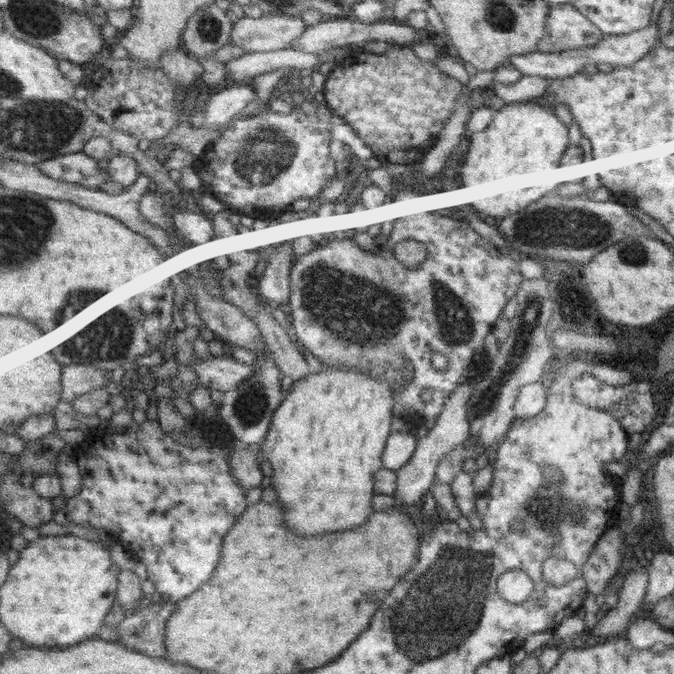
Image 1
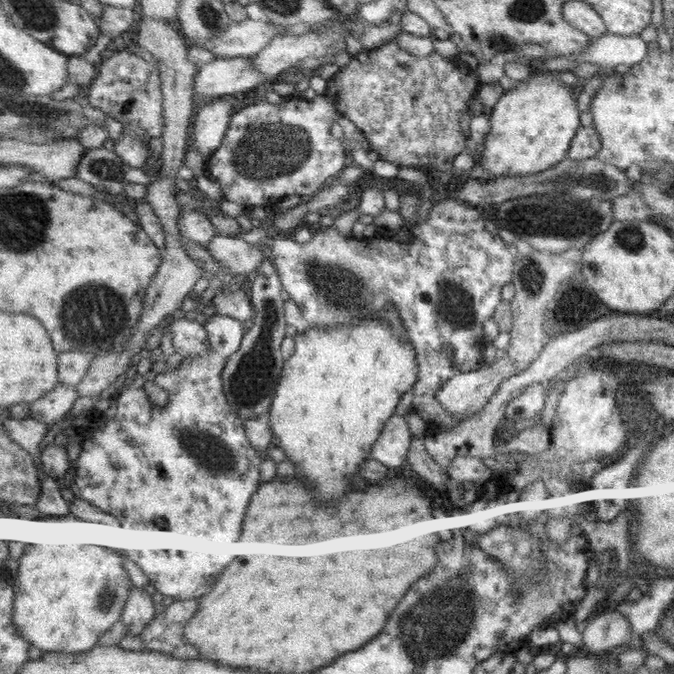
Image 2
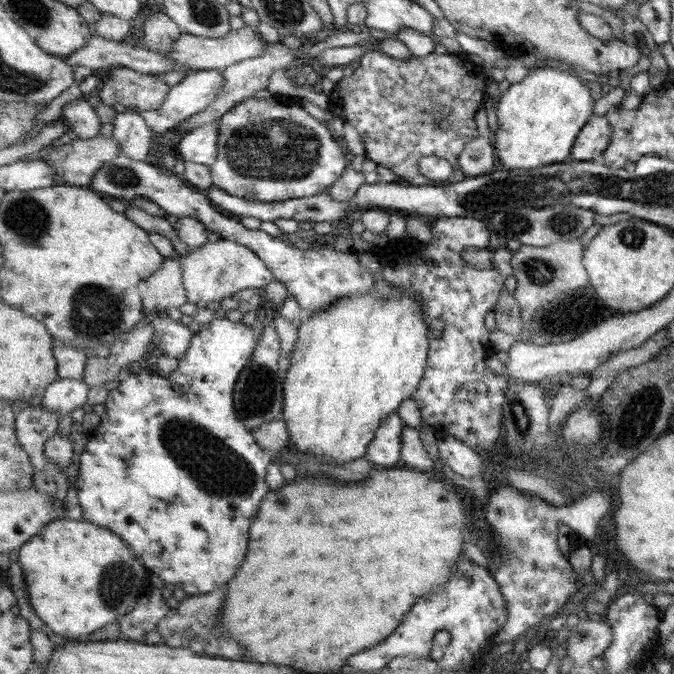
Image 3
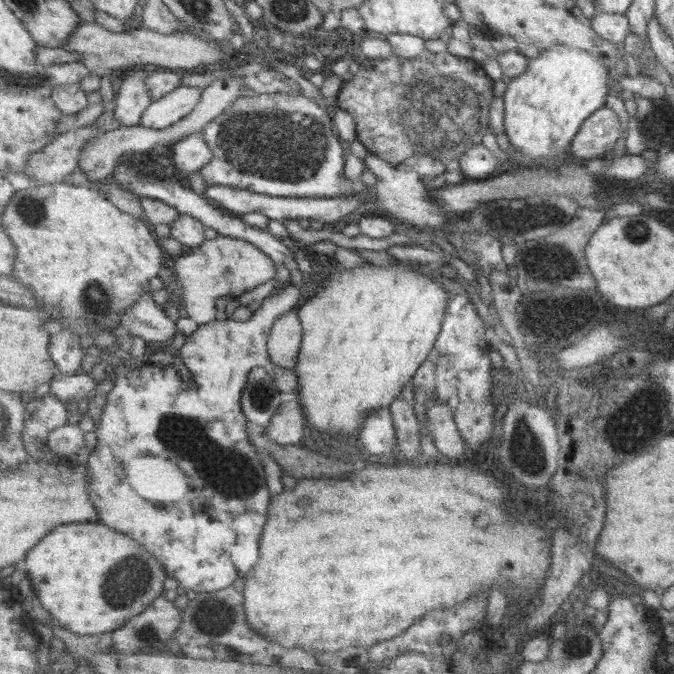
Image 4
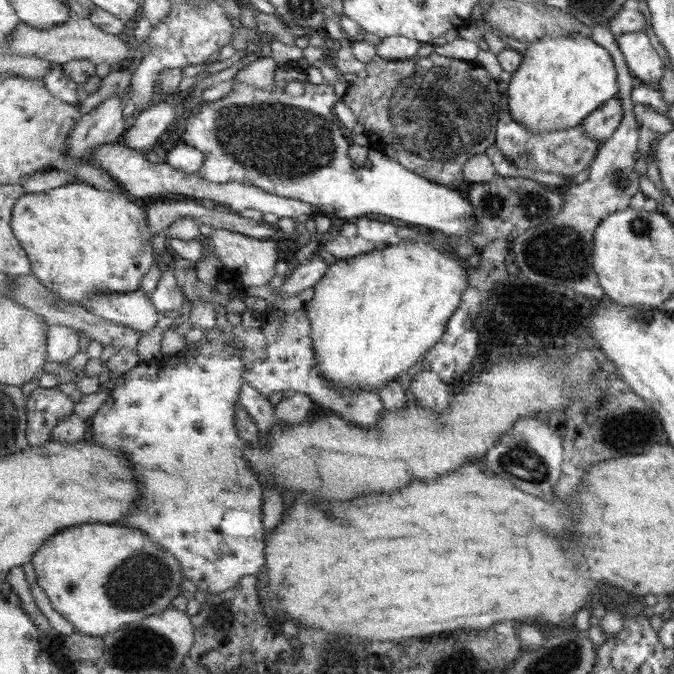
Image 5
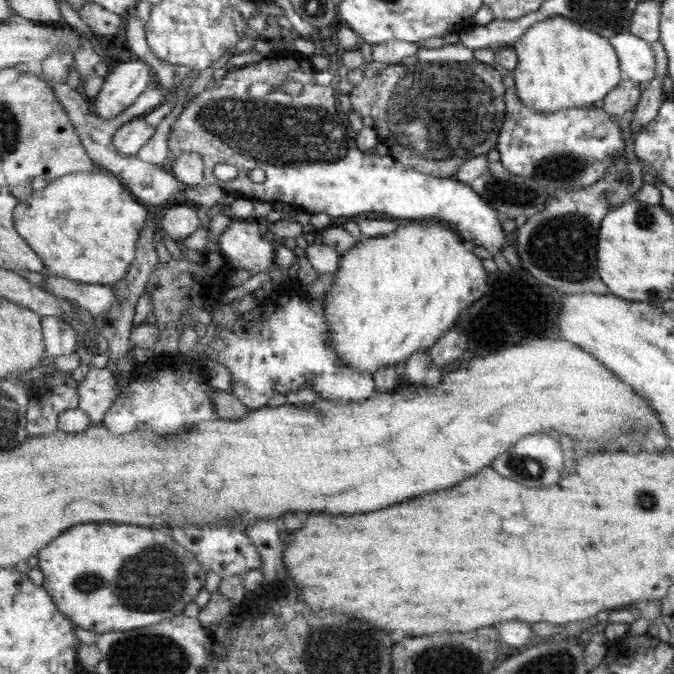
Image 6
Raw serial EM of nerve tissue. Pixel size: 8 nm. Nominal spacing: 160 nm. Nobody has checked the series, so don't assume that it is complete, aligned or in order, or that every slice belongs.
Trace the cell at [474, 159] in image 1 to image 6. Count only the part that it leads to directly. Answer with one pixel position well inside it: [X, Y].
[562, 65]

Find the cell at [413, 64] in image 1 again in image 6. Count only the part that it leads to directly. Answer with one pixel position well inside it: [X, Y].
[434, 117]

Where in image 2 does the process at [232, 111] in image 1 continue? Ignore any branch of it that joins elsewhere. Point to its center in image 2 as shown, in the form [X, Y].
[212, 124]

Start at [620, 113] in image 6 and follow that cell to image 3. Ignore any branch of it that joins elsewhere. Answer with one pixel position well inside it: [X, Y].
[595, 137]

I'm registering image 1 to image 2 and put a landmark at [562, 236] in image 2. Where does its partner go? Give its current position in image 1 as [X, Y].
[564, 248]

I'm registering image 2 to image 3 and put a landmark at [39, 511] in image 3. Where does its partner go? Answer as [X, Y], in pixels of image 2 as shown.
[39, 504]

